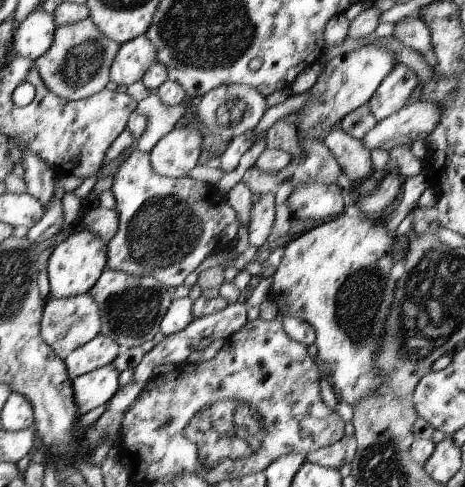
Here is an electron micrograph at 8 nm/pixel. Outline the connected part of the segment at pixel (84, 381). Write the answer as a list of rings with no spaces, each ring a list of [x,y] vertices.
[[[108,364],[72,381],[74,403],[80,416],[111,400],[118,391],[119,374]]]

